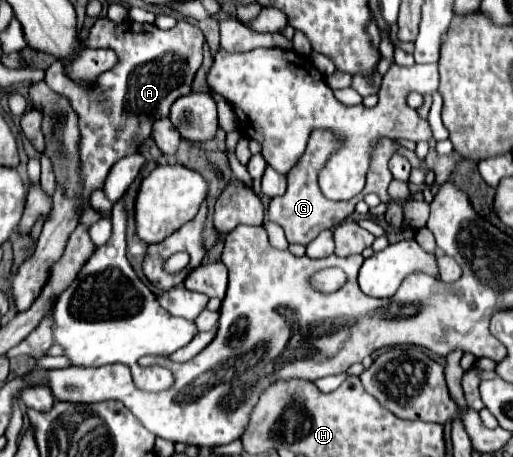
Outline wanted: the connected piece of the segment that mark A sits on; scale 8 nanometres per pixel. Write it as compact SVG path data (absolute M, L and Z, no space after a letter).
M98 18L94 26L90 28L90 36L86 38L86 46L90 48L110 48L118 54L118 62L114 68L104 72L92 88L86 88L82 84L72 82L66 72L64 72L64 62L54 62L46 70L44 82L52 88L58 90L60 94L66 94L78 112L80 118L80 132L82 132L82 142L80 142L80 160L82 160L82 180L84 180L84 192L82 198L90 200L90 194L98 188L104 186L104 180L120 158L134 154L140 150L140 146L150 138L152 132L152 122L154 118L164 118L170 112L170 106L174 104L176 98L186 96L192 92L192 80L196 70L202 64L202 46L204 46L204 34L198 26L178 20L174 28L170 30L160 30L154 24L138 24L130 18L124 22L116 24L108 18Z

